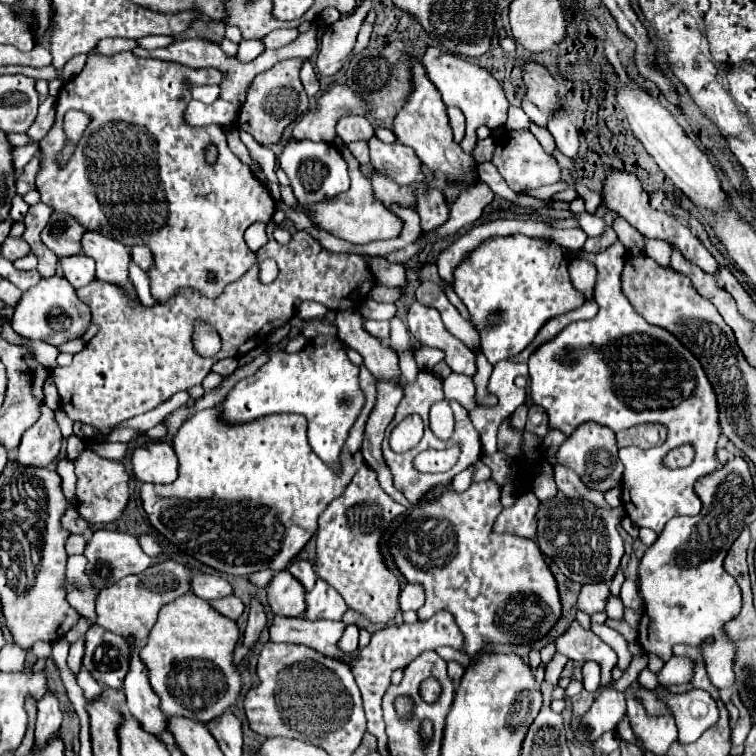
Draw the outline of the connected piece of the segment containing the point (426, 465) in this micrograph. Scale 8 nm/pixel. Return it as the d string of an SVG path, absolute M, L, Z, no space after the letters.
M458 447L444 449L444 451L428 449L418 453L413 465L420 473L442 473L448 471L456 463L456 459L458 459Z

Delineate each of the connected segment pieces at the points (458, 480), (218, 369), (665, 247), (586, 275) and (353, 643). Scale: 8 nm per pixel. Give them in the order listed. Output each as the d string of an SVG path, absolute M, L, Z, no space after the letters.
M470 465L466 471L458 473L458 475L452 479L452 487L454 487L456 491L466 491L466 489L470 487L470 483L472 483L472 475L474 475L474 465Z
M224 359L220 363L216 363L216 367L212 367L214 373L220 373L222 377L228 377L234 373L234 369L238 367L238 361L236 359Z
M646 239L646 255L652 255L652 259L658 261L662 267L670 267L672 247L660 239Z
M574 259L570 263L570 277L576 285L576 289L586 297L586 299L594 299L592 291L594 291L594 283L596 283L596 267L594 263L588 263L584 259Z
M348 625L344 629L344 635L340 637L338 645L340 645L340 651L344 651L344 653L356 651L358 649L358 627L356 625Z

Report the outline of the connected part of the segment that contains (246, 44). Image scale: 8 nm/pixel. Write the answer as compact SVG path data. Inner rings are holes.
M242 39L240 41L240 49L238 49L238 59L240 61L252 61L252 59L256 59L260 53L264 51L264 43L262 41L258 41L258 39Z

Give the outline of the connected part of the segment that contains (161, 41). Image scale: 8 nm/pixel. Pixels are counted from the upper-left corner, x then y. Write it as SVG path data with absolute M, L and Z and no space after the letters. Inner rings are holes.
M152 35L152 37L142 37L138 39L140 47L144 49L156 49L156 47L166 47L170 43L174 43L174 37L160 37L160 35Z

